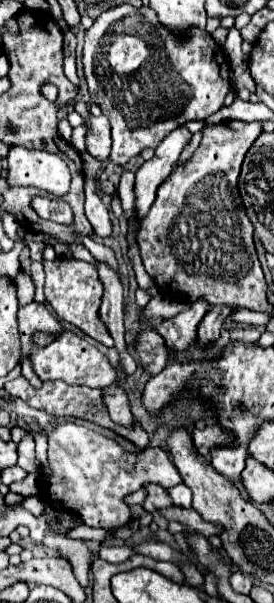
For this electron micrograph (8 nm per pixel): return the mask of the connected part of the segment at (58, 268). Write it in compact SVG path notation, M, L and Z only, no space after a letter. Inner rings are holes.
M64 256L56 258L54 262L44 260L42 266L46 272L46 300L52 306L52 310L56 312L56 316L74 324L76 328L80 328L84 334L88 334L96 342L112 348L114 340L108 334L108 330L104 328L104 324L100 324L100 318L98 318L100 300L102 300L102 282L100 282L94 266L88 262L70 260Z

